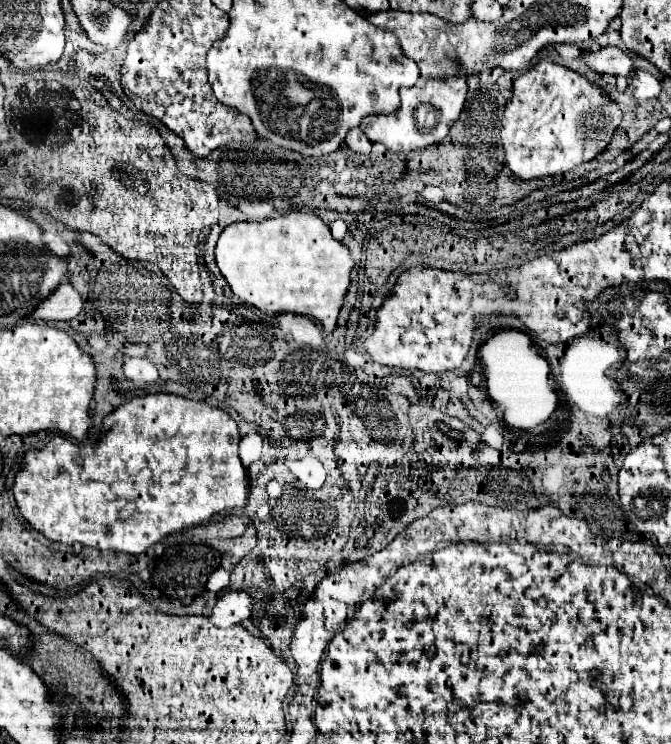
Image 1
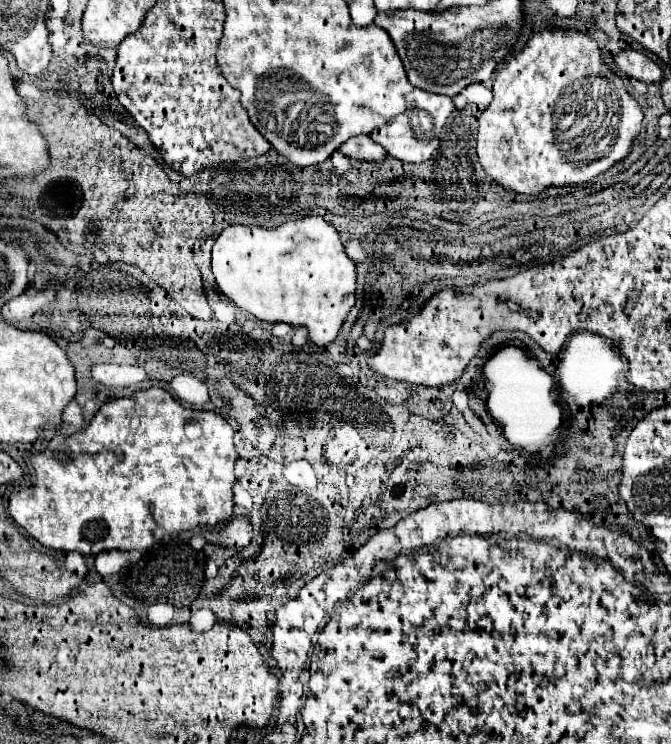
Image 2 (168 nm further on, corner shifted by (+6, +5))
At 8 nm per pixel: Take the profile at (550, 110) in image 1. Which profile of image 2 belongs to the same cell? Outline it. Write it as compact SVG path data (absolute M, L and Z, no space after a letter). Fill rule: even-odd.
M559 28L541 30L495 74L493 100L479 118L477 158L487 176L499 186L517 194L535 196L551 186L589 184L613 164L625 160L637 142L641 122L643 112L637 100L631 98L621 78L605 64L593 36ZM589 126L613 126L613 130L589 146Z

